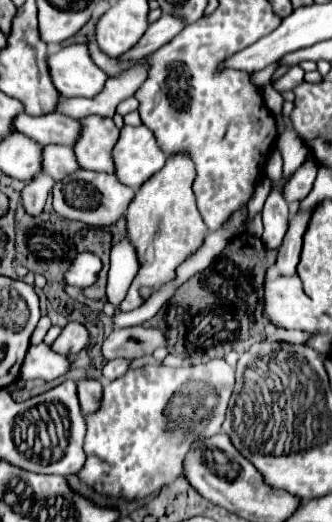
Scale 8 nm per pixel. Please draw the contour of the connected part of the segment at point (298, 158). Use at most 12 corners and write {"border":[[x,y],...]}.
{"border":[[283,115],[277,139],[283,155],[283,181],[307,159],[307,147]]}

